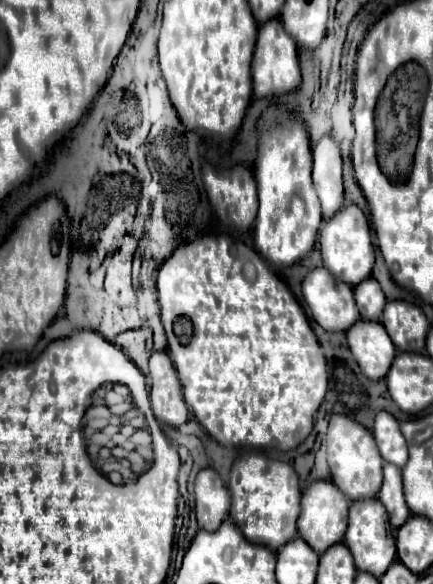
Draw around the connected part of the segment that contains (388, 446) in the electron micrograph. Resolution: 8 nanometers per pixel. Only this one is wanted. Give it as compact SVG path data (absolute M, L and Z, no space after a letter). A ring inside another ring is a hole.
M387 411L377 413L375 427L373 427L373 437L375 437L375 443L379 447L381 457L387 463L393 463L399 469L403 469L403 465L407 461L409 445L407 445L405 437L399 431L397 419L393 415L389 415Z

